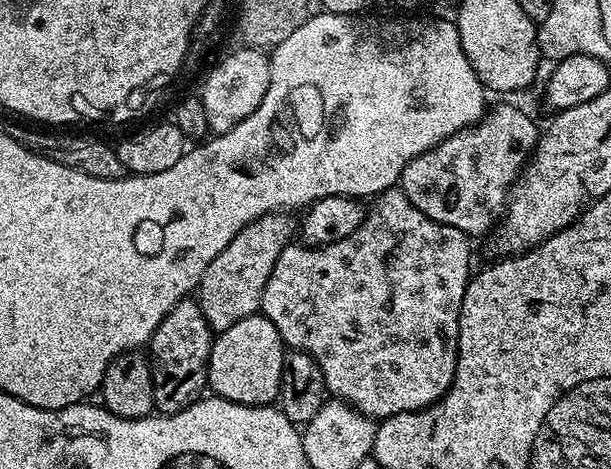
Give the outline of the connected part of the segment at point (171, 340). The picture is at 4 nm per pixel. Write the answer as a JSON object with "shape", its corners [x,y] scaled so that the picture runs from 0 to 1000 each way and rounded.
{"shape":[[[319,638],[293,640],[285,661],[278,661],[272,678],[265,678],[245,727],[245,774],[257,881],[295,878],[336,834],[349,723],[347,697],[337,687]]]}

